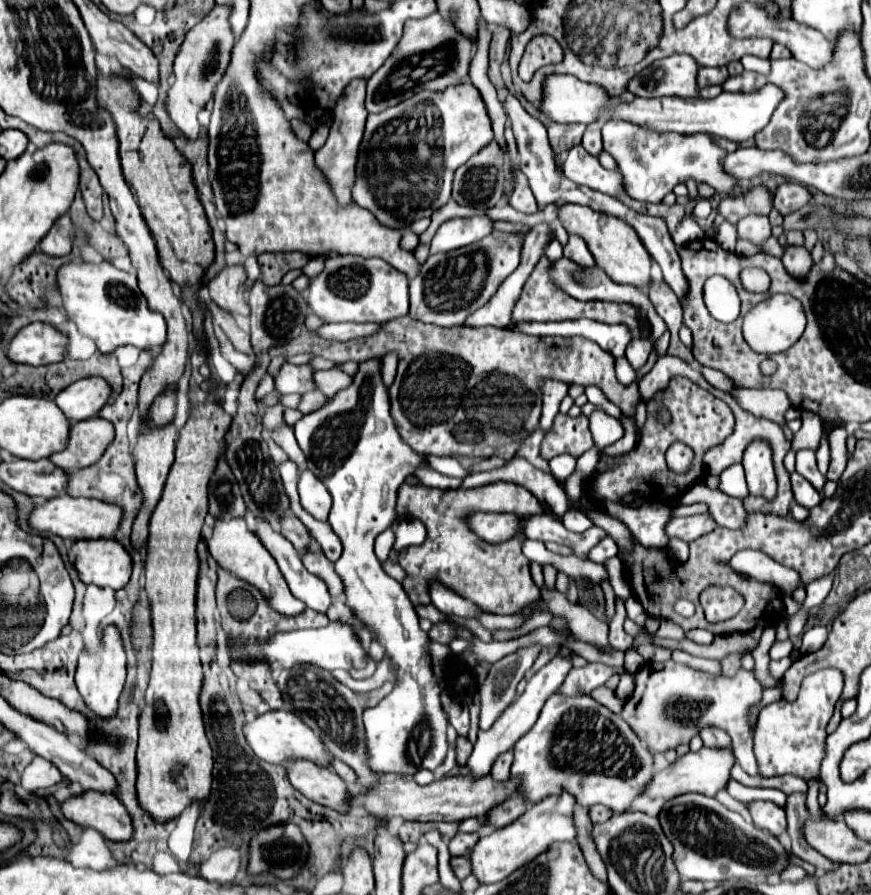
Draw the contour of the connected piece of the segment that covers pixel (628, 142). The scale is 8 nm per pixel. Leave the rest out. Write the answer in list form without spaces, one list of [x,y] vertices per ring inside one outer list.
[[[609,119],[603,129],[603,149],[611,153],[617,161],[619,171],[623,173],[623,187],[625,193],[637,201],[645,203],[659,203],[667,193],[673,191],[675,185],[687,183],[695,179],[697,183],[711,185],[721,195],[733,195],[739,179],[731,177],[723,169],[723,159],[727,151],[719,147],[711,135],[707,133],[659,133],[647,127],[639,127],[635,123],[623,119]]]

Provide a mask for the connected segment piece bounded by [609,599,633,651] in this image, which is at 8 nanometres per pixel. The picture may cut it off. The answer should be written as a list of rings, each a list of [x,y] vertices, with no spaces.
[[[617,599],[617,613],[615,617],[611,619],[609,623],[609,645],[615,647],[615,649],[621,649],[621,651],[627,651],[631,645],[633,645],[633,637],[625,633],[623,629],[623,621],[625,621],[625,607],[623,607],[623,601]]]

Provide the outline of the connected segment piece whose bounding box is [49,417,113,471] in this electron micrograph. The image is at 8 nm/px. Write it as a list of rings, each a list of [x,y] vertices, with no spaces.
[[[99,417],[73,423],[69,431],[69,445],[63,451],[53,453],[49,461],[53,465],[59,465],[63,471],[89,467],[99,461],[103,449],[107,449],[107,445],[111,443],[111,437],[111,423]]]

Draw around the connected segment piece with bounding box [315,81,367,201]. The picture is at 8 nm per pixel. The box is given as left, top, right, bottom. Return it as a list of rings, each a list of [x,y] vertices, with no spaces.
[[[351,81],[347,85],[343,97],[339,99],[339,105],[335,107],[335,123],[331,127],[327,143],[315,151],[315,165],[323,169],[323,175],[331,181],[331,187],[335,189],[335,195],[339,201],[351,201],[351,181],[355,175],[355,157],[359,151],[359,141],[363,137],[365,129],[365,119],[367,119],[367,109],[363,105],[365,101],[365,81]]]

